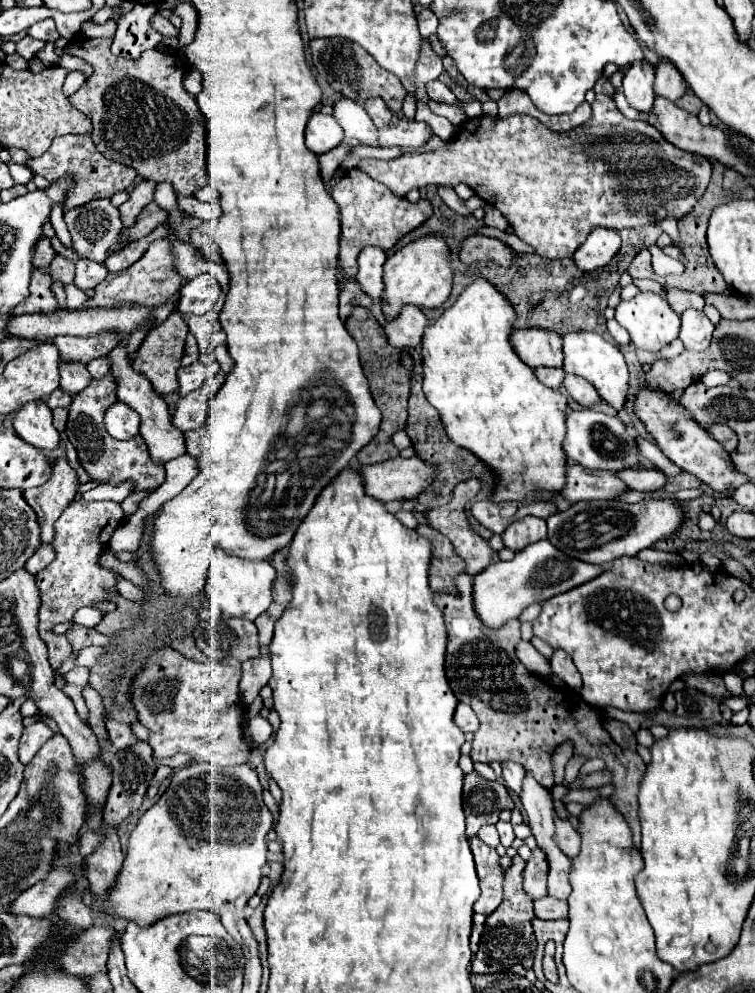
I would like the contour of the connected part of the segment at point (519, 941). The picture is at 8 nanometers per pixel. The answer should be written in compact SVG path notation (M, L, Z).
M515 855L513 865L505 871L503 903L485 921L485 931L479 943L479 951L475 953L475 959L471 965L473 973L511 971L517 975L525 975L525 971L533 965L535 939L533 939L531 921L535 913L533 913L533 897L527 895L523 889L523 871L525 871L525 861L519 855Z

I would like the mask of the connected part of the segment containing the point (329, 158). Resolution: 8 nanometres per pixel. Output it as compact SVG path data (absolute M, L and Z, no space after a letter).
M339 145L337 149L331 149L331 151L323 153L323 155L319 155L321 179L323 179L323 183L325 183L327 189L331 187L331 185L329 185L329 183L331 183L331 177L333 177L333 173L339 169L341 161L345 159L345 155L347 155L347 147L345 147L345 145Z

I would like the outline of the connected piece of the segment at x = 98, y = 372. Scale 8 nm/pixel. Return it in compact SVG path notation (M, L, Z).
M105 357L101 359L93 359L93 363L89 363L87 371L91 373L93 379L103 379L109 373L109 361Z

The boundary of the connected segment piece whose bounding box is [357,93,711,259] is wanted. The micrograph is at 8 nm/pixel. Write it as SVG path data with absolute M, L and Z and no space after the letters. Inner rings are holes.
M597 95L593 115L581 127L569 133L549 131L543 123L529 115L509 117L477 117L459 125L459 133L443 147L427 153L403 153L391 161L361 159L359 169L371 179L387 185L393 195L405 197L411 189L427 185L455 187L465 183L489 205L497 207L515 229L515 235L531 245L537 255L547 259L571 257L593 227L609 227L615 231L637 229L659 223L667 217L683 219L705 193L711 179L711 163L701 155L693 155L665 143L663 135L647 121L631 121L619 113L613 99Z

